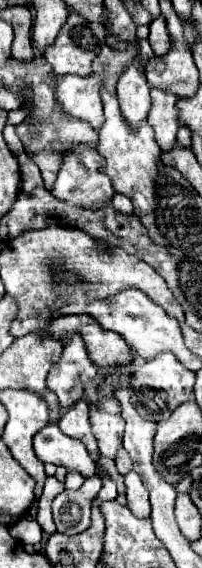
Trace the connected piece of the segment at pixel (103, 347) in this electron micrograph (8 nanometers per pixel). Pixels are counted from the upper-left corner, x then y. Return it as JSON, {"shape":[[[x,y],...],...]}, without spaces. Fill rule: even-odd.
{"shape":[[[58,316],[54,318],[54,336],[62,340],[66,332],[82,332],[86,340],[86,350],[96,366],[126,366],[134,362],[134,352],[128,348],[126,340],[112,330],[104,330],[92,316]]]}

